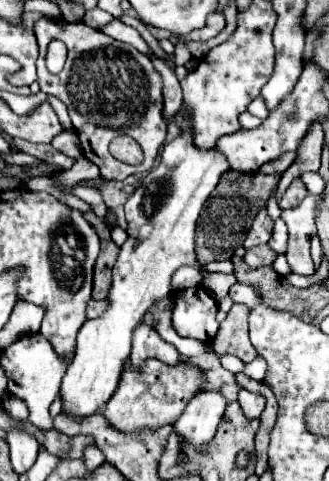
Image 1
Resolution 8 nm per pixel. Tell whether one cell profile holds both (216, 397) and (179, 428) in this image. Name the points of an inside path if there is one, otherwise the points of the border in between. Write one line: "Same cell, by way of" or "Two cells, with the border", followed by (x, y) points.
Same cell, by way of (196, 420)

